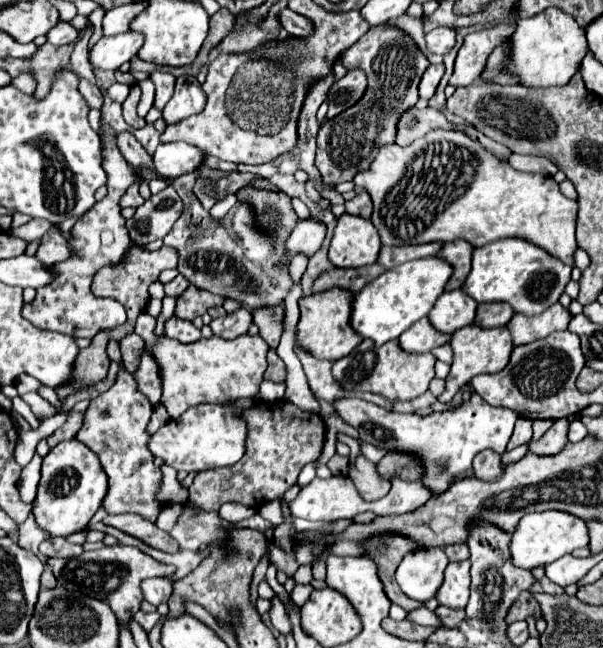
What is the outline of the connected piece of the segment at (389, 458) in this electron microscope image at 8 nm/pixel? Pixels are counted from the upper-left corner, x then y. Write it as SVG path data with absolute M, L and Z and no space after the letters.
M388 452L378 464L378 474L386 480L392 476L400 476L402 480L420 480L424 475L424 469L417 458L412 458L410 454L398 454L398 452Z

